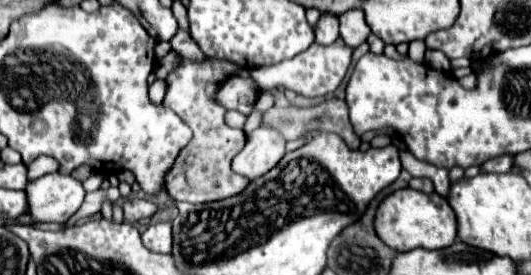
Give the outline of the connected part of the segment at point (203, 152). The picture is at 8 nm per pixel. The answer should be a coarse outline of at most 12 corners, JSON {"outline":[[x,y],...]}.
{"outline":[[191,62],[167,76],[163,104],[193,140],[167,176],[173,200],[237,196],[231,170],[243,130],[223,120],[213,92],[239,66]]}

